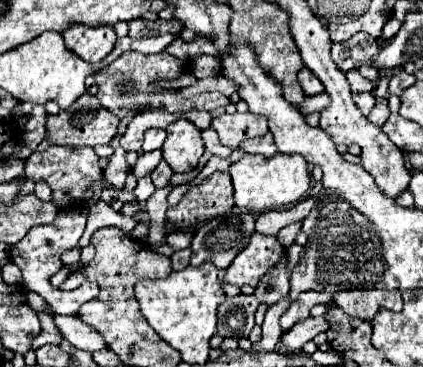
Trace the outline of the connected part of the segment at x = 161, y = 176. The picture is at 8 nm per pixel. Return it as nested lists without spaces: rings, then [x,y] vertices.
[[[161,161],[161,163],[157,165],[157,169],[151,173],[153,185],[155,185],[157,189],[161,189],[161,187],[167,187],[167,185],[169,185],[169,181],[171,181],[171,175],[173,175],[171,167],[169,167],[165,161]]]

